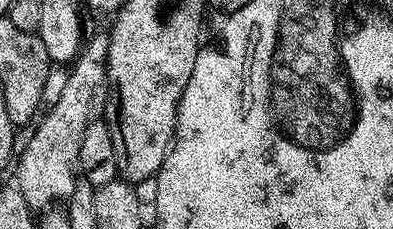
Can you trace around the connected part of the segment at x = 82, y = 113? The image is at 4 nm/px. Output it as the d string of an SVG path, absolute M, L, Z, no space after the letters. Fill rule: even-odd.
M109 37L94 38L85 43L84 49L74 58L69 67L70 75L62 78L64 88L55 106L41 115L35 128L35 135L28 148L17 155L18 179L16 185L31 211L46 212L55 204L68 200L74 191L76 163L80 152L80 139L84 128L103 113L108 87L106 84L106 49Z

